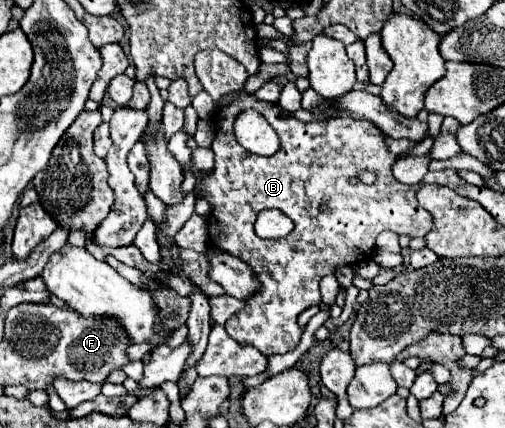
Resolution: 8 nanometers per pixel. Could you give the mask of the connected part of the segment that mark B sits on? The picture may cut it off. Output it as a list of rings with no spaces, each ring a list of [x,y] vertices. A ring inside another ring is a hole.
[[[207,48],[195,54],[195,70],[197,78],[203,86],[203,90],[211,96],[214,103],[213,124],[215,124],[215,140],[211,144],[211,150],[215,154],[215,168],[207,178],[203,178],[195,186],[195,196],[205,198],[211,204],[211,210],[207,214],[207,228],[209,228],[209,244],[243,260],[251,266],[255,278],[259,280],[259,290],[245,300],[245,308],[233,314],[225,322],[227,334],[237,342],[249,342],[253,344],[263,356],[273,354],[285,354],[293,350],[301,340],[301,328],[297,324],[297,314],[301,314],[305,308],[321,304],[319,294],[319,282],[323,276],[333,274],[337,266],[353,264],[371,258],[375,250],[375,240],[383,230],[393,230],[397,234],[405,234],[409,238],[423,238],[433,222],[431,214],[417,204],[417,186],[401,184],[393,178],[391,166],[397,160],[383,142],[381,130],[373,126],[371,122],[353,120],[353,118],[331,118],[331,120],[315,120],[315,122],[299,122],[291,116],[281,116],[283,108],[265,100],[259,100],[255,94],[245,92],[245,82],[249,78],[243,64],[239,64],[229,54]],[[235,94],[231,102],[223,102],[223,96]],[[255,108],[261,112],[267,122],[275,128],[281,148],[273,156],[257,156],[247,152],[233,134],[233,122],[239,112]],[[373,170],[377,174],[375,184],[367,186],[363,182],[351,184],[349,178],[357,172]],[[265,208],[277,208],[285,216],[289,216],[295,224],[291,234],[279,240],[263,240],[255,234],[253,224],[261,210]]]

